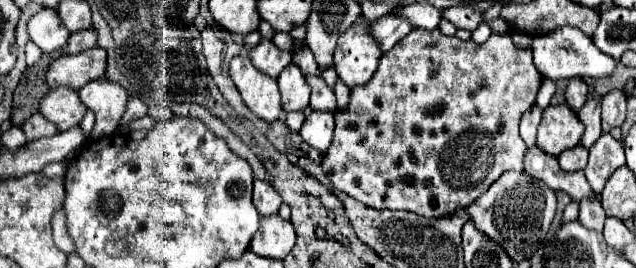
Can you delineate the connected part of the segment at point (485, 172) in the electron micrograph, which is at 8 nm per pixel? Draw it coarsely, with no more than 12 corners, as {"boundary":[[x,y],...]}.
{"boundary":[[412,30],[322,170],[448,216],[524,170],[542,74],[510,34]]}

